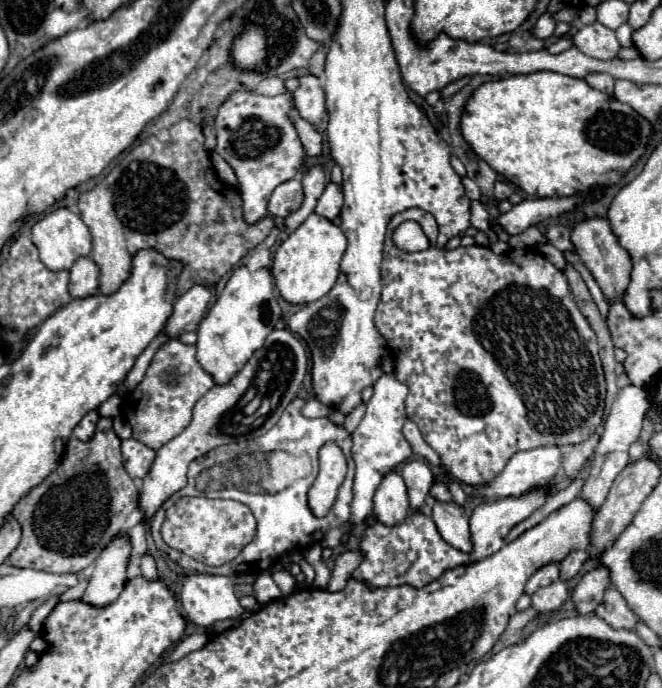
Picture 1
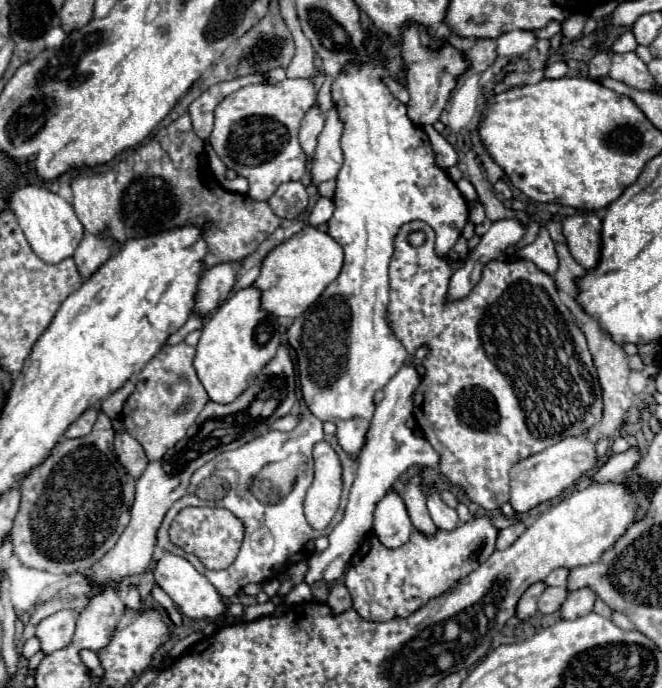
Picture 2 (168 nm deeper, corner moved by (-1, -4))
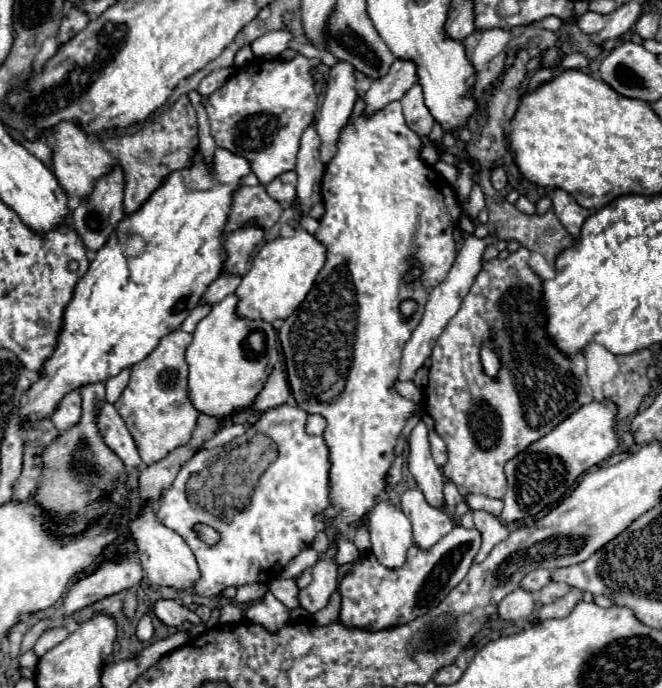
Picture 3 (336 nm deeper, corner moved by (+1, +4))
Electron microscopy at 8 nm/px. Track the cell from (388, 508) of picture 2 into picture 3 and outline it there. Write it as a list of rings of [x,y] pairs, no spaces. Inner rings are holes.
[[[381,500],[369,514],[371,552],[379,564],[387,568],[401,568],[407,560],[407,550],[413,544],[409,518],[391,502]]]

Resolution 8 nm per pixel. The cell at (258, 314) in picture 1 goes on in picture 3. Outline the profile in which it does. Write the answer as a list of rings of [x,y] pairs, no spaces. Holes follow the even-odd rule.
[[[229,294],[219,304],[215,304],[211,314],[197,324],[193,332],[193,342],[187,346],[187,352],[185,352],[185,362],[189,366],[189,400],[193,408],[205,416],[215,416],[217,420],[223,420],[223,422],[231,420],[233,414],[245,412],[251,408],[251,404],[255,402],[255,396],[259,396],[259,392],[263,390],[267,376],[273,372],[273,368],[279,362],[277,332],[273,330],[273,326],[263,320],[237,318],[235,306],[237,306],[235,294]]]

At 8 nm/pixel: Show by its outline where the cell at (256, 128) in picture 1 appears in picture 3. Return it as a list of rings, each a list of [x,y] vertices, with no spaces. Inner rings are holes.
[[[295,54],[291,60],[253,60],[215,90],[205,104],[217,146],[247,158],[263,186],[279,174],[295,170],[301,132],[313,124],[317,110],[311,76],[315,64],[317,60],[303,54]]]

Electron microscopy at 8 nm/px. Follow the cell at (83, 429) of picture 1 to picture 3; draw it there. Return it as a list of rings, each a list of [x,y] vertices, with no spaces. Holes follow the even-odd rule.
[[[69,392],[67,396],[63,396],[63,400],[57,404],[55,412],[51,414],[51,420],[55,422],[55,426],[63,432],[71,426],[75,426],[81,418],[81,396],[77,392]]]

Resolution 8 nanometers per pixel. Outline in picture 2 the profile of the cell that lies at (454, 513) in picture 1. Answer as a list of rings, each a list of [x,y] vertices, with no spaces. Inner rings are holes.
[[[431,492],[427,496],[427,508],[429,508],[429,514],[433,518],[433,522],[437,524],[437,528],[445,530],[445,532],[451,532],[457,528],[459,524],[459,518],[457,518],[457,510],[449,508],[441,498],[439,498],[439,492]]]

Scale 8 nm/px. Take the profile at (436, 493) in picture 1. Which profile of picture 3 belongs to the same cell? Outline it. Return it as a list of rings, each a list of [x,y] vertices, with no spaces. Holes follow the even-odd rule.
[[[447,482],[445,488],[443,488],[443,498],[445,498],[445,504],[449,506],[449,510],[453,510],[459,502],[463,502],[463,496],[459,494],[459,490],[455,488],[455,484]]]

